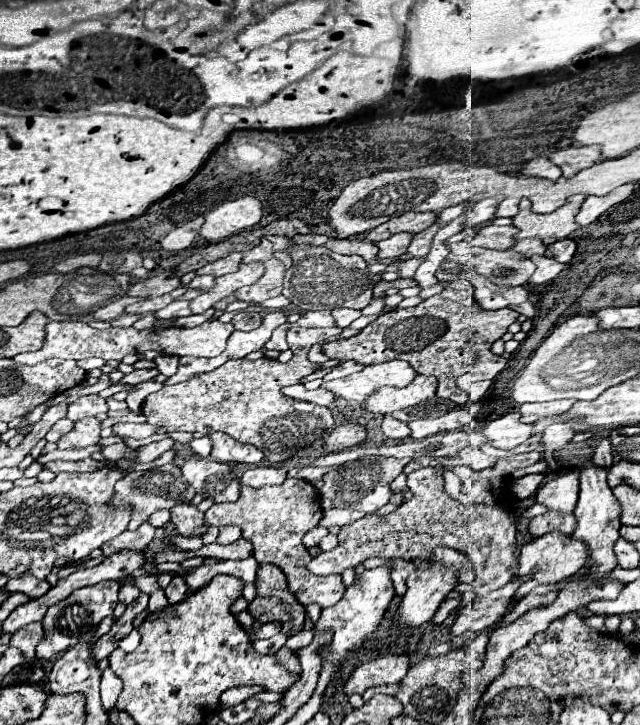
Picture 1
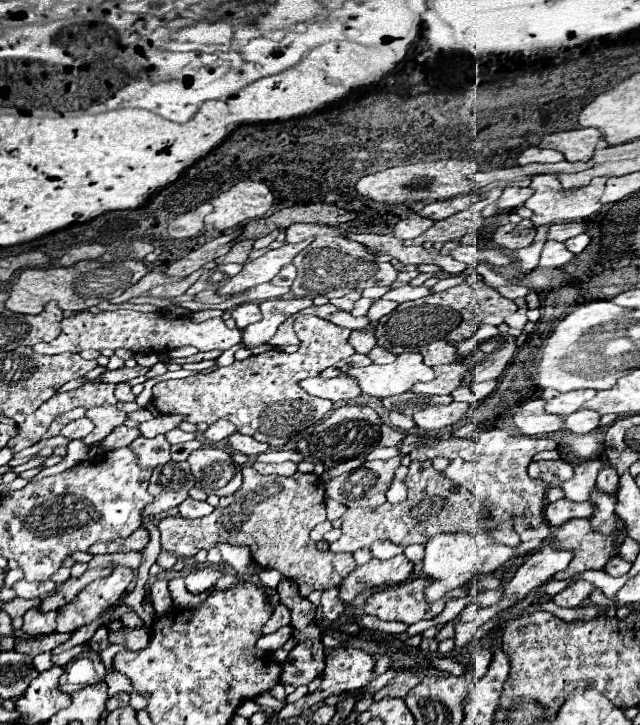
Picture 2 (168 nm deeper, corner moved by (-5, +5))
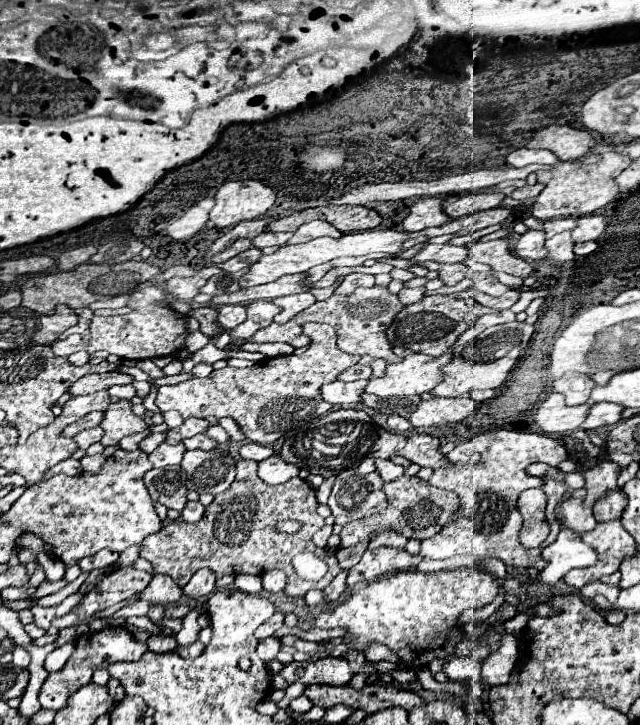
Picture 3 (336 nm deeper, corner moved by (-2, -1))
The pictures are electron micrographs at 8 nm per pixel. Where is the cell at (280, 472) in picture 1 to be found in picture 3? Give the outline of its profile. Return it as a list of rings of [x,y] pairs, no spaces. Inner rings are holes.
[[[277,454],[271,458],[259,462],[259,478],[263,478],[267,484],[283,484],[299,474],[299,468],[295,464],[287,464]]]

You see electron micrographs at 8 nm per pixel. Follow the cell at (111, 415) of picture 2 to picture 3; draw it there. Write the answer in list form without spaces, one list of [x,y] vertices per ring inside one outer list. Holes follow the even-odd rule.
[[[117,400],[109,404],[109,408],[105,410],[105,420],[101,422],[101,428],[105,430],[105,436],[101,440],[103,446],[115,446],[123,436],[137,434],[149,428],[141,416],[133,414],[131,408],[131,400]]]

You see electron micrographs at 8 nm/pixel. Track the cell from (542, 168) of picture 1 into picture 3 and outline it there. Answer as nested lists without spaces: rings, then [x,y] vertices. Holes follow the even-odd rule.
[[[519,148],[507,154],[507,164],[515,168],[523,168],[527,164],[541,164],[541,166],[553,166],[557,164],[559,158],[553,152],[547,150],[529,150],[529,148]]]

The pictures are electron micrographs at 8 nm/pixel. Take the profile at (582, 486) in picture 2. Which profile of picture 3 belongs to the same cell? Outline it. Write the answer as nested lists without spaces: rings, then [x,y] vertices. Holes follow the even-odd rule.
[[[609,460],[597,464],[597,466],[591,468],[591,470],[587,470],[587,472],[583,474],[585,480],[587,480],[587,484],[585,484],[587,496],[585,496],[583,504],[587,504],[587,506],[591,508],[601,496],[605,496],[605,494],[611,492],[611,490],[617,490],[617,488],[619,488],[619,486],[617,486],[619,472],[621,472],[621,468],[619,468],[615,462],[609,462]]]

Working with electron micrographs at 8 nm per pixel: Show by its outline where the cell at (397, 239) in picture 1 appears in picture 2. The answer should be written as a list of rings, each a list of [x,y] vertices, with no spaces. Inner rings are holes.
[[[408,216],[394,226],[394,236],[400,238],[400,240],[410,240],[410,238],[420,236],[430,226],[432,226],[432,220],[426,220],[426,218],[420,218],[420,216]]]

